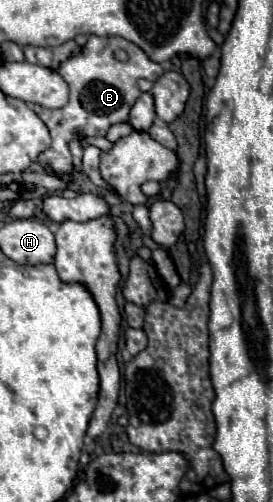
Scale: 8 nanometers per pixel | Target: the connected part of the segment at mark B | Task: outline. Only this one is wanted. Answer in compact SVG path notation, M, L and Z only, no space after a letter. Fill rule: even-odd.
M90 35L88 43L82 47L78 55L64 61L58 69L58 73L64 77L64 81L70 87L70 101L62 109L44 109L34 107L36 115L48 125L52 135L52 145L38 155L38 161L46 167L50 167L56 175L70 175L74 171L72 155L68 149L68 141L72 133L80 127L82 133L90 135L106 135L108 129L116 123L126 123L130 115L130 107L140 97L140 89L136 85L138 79L158 79L164 69L158 63L152 63L148 55L134 43L122 39L122 37L98 37ZM124 49L128 53L128 61L122 63L114 59L114 51Z

